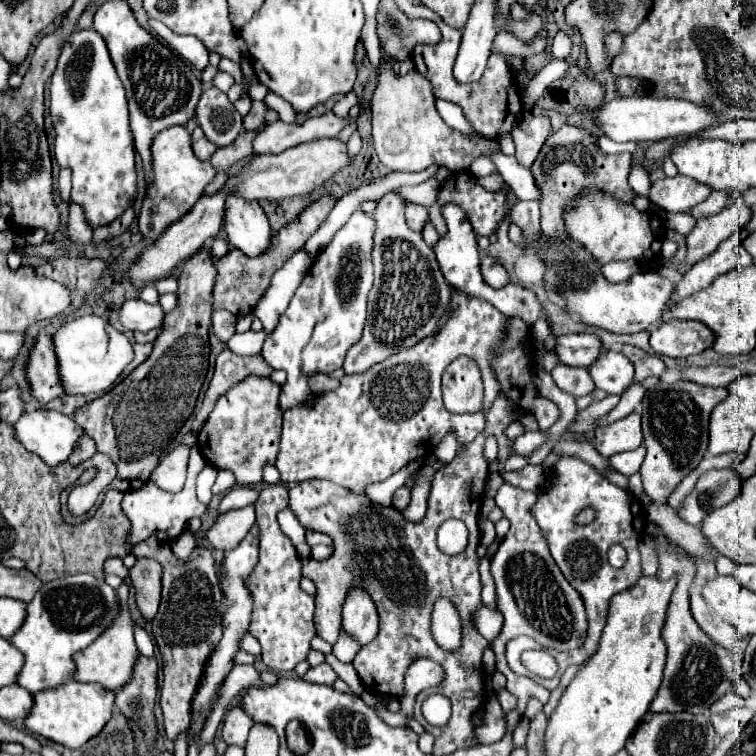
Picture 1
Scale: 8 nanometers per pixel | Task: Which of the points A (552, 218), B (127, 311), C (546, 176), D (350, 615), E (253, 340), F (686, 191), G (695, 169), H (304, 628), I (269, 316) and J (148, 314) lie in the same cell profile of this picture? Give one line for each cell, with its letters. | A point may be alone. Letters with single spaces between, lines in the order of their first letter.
A C
B J
D
E
F
G
H
I

